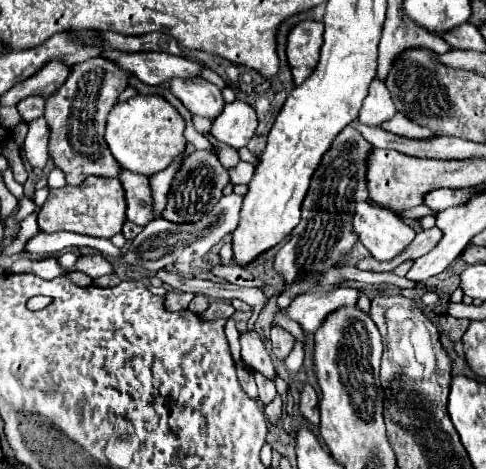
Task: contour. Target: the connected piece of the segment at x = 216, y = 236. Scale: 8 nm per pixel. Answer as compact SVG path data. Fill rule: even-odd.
M238 194L222 196L220 202L204 216L204 222L196 222L196 224L194 222L172 224L164 218L156 218L148 226L144 226L144 230L138 234L140 240L132 240L130 248L126 250L126 254L120 260L126 266L140 266L150 272L158 272L160 268L166 268L170 264L182 264L182 262L190 264L190 262L202 258L204 254L208 254L208 250L214 244L218 244L226 234L236 230L242 200L244 200L244 196L238 196Z

